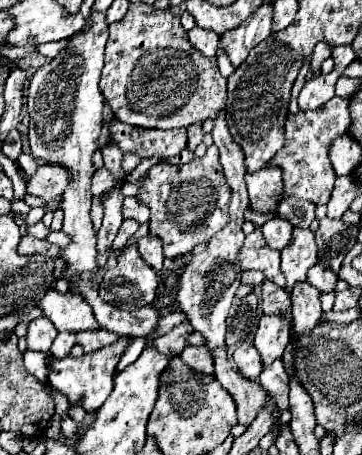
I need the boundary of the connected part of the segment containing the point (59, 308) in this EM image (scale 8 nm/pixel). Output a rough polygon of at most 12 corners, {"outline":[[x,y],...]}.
{"outline":[[56,290],[36,302],[60,330],[100,330],[88,302]]}

